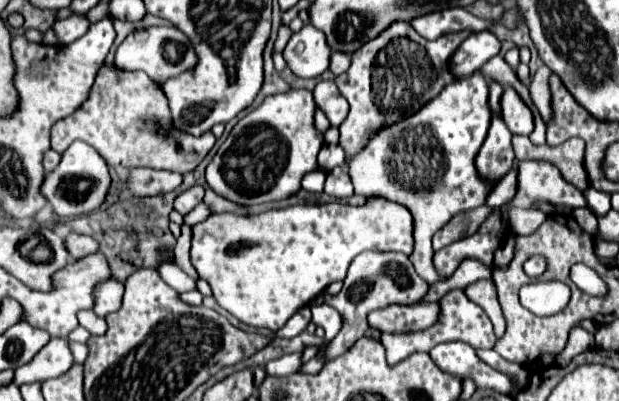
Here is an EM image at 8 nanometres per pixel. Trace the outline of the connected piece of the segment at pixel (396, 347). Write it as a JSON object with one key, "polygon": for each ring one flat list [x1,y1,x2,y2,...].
{"polygon":[[450,290,448,294,444,294,440,298,438,304,440,304,440,314,438,314,436,324,432,324,430,328,426,328,422,332,408,332,408,334,382,333,381,343,384,344,388,362,400,362,414,352,430,352,434,346,438,346,442,342,450,342,450,340,460,340,460,342,466,342,466,344,470,344,474,348,482,348,482,350,494,348,496,338,492,332,490,318,478,304,474,304,472,300,468,300,468,296,464,296,464,290]]}

